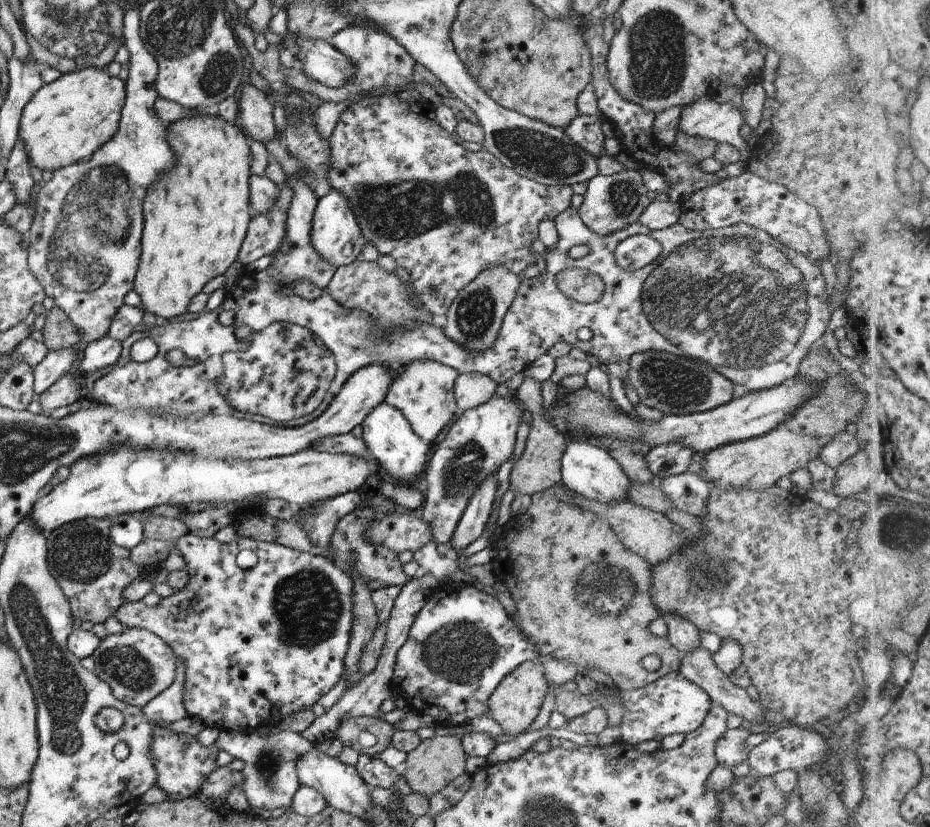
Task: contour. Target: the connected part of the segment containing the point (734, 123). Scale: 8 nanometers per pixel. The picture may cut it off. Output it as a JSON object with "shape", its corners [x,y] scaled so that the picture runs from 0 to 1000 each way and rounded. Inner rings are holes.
{"shape":[[[767,115],[748,121],[746,125],[732,129],[730,138],[728,160],[744,164],[769,170],[771,175],[776,173],[789,177],[796,184],[796,193],[806,197],[805,177],[806,173],[795,166],[795,152],[797,152],[798,140],[794,132],[786,128],[786,123],[773,126],[767,122]]]}

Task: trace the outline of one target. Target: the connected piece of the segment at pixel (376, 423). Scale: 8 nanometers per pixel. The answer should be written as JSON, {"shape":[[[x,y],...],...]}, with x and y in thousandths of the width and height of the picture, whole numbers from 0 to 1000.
{"shape":[[[408,487],[401,496],[394,501],[388,510],[388,532],[392,536],[394,544],[401,557],[404,557],[410,576],[416,580],[440,584],[440,580],[448,580],[447,576],[453,571],[457,556],[459,556],[460,536],[453,532],[435,508],[430,496],[416,487]]]}

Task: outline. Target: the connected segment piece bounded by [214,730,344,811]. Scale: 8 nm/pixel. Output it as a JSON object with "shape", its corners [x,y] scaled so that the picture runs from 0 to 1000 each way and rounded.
{"shape":[[[240,884],[234,888],[230,897],[233,907],[241,907],[255,919],[262,921],[259,931],[262,938],[260,956],[265,963],[268,981],[273,977],[296,979],[296,977],[311,977],[315,959],[323,952],[318,937],[318,919],[339,903],[341,908],[349,911],[356,917],[362,915],[369,898],[360,890],[337,901],[324,892],[322,886],[298,884],[288,892],[280,890],[276,885],[256,886]]]}

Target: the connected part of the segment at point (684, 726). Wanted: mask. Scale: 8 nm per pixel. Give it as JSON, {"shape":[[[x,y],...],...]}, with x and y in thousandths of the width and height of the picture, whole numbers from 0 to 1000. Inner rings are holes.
{"shape":[[[719,811],[706,822],[677,836],[659,833],[661,842],[670,851],[669,868],[666,875],[667,895],[682,903],[691,895],[700,895],[706,888],[739,888],[747,883],[762,861],[765,849],[761,839],[748,827],[741,825],[730,813]]]}

